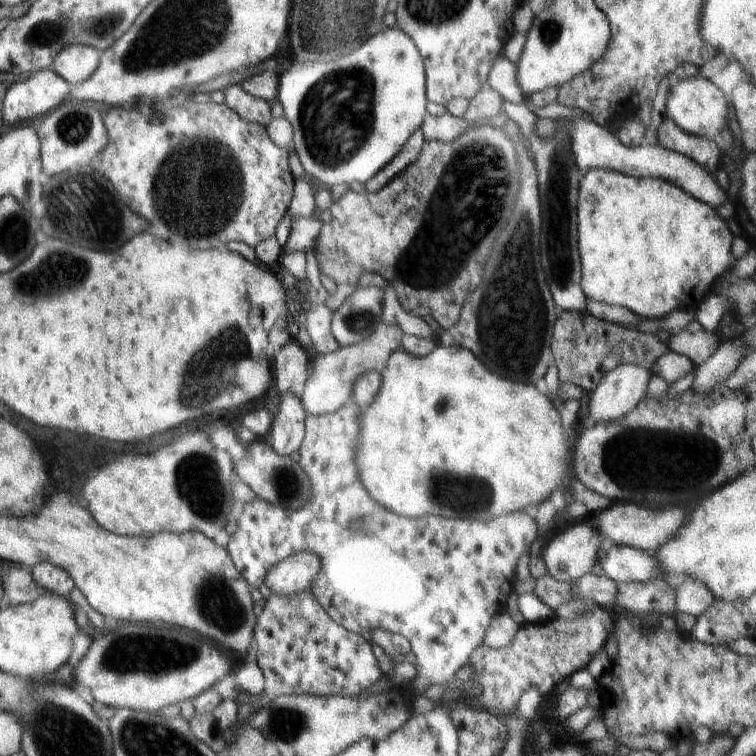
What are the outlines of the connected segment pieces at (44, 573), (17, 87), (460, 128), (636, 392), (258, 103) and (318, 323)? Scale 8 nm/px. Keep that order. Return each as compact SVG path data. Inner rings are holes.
M46 560L40 561L31 571L33 581L49 593L68 598L75 584L70 575L59 566L54 566Z
M42 70L24 82L8 84L3 100L3 120L10 125L51 113L70 98L71 84L55 71Z
M427 112L420 130L422 130L422 136L425 141L437 140L450 142L454 140L456 136L460 136L462 132L466 132L466 129L473 125L474 124L471 125L463 116L456 118L449 112L437 117Z
M624 364L604 375L593 390L588 410L596 422L612 422L628 414L648 394L653 372L638 364Z
M231 85L224 91L224 103L229 106L242 120L266 126L270 122L272 104L267 100L256 98L244 92L240 85Z
M325 304L307 307L306 326L313 347L320 354L336 352L340 347L332 334L332 311Z

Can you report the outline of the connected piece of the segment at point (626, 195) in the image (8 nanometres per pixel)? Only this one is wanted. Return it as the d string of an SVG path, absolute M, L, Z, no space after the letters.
M590 169L580 177L579 195L577 198L577 228L578 228L578 250L580 252L580 262L582 264L582 292L590 300L598 300L608 306L622 306L634 312L640 319L661 319L672 312L680 309L680 304L686 302L688 296L696 296L698 300L703 301L708 294L712 294L712 284L724 276L724 272L733 269L738 259L732 256L732 245L734 235L728 228L727 222L717 214L714 207L705 202L695 199L687 192L684 192L680 186L661 178L636 178L626 176L621 172L608 169Z

